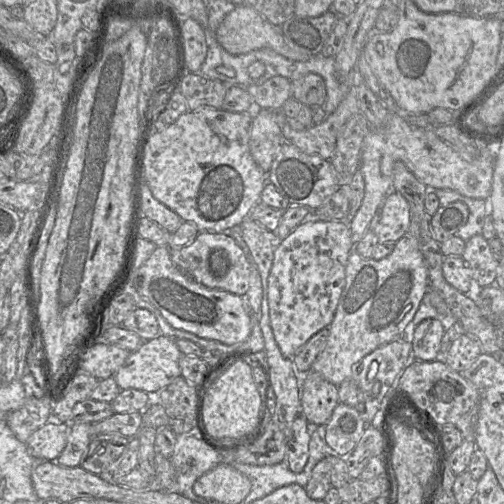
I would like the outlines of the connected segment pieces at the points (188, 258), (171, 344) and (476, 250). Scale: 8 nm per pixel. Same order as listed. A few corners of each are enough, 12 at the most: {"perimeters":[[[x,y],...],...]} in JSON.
{"perimeters":[[[199,232],[171,248],[174,265],[207,288],[239,296],[250,264],[228,233]],[[160,334],[113,377],[121,390],[155,393],[181,376],[182,352]],[[481,234],[462,258],[477,286],[495,284],[499,261]]]}

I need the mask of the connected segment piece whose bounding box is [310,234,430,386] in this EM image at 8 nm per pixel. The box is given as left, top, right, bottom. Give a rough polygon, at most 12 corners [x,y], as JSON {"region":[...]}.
{"region":[[415,237],[352,250],[310,372],[338,386],[395,339],[430,287]]}

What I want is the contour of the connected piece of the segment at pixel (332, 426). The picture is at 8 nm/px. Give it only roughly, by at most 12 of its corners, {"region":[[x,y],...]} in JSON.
{"region":[[340,402],[326,423],[325,443],[346,457],[366,427]]}

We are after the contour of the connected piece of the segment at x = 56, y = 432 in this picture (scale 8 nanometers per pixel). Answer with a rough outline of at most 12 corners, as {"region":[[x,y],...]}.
{"region":[[47,422],[28,439],[36,461],[55,462],[69,423]]}

